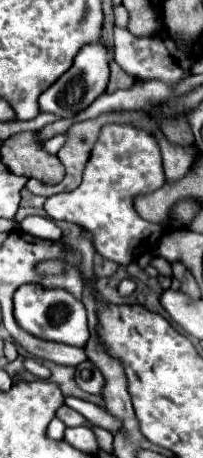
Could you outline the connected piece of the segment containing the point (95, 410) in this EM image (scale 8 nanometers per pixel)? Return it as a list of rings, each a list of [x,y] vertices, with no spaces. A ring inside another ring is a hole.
[[[66,397],[66,405],[72,407],[74,411],[78,411],[80,415],[84,415],[90,423],[94,423],[98,427],[104,427],[106,431],[112,431],[112,433],[122,431],[122,421],[118,417],[114,417],[112,413],[108,413],[100,405],[94,405],[90,401],[82,401],[78,397]]]

